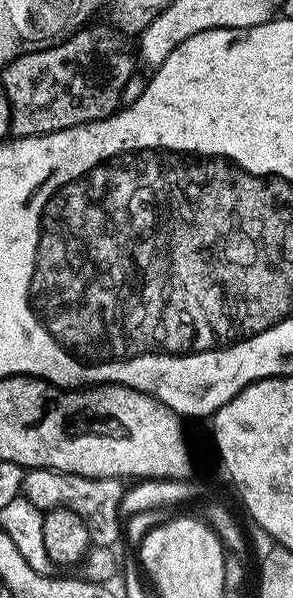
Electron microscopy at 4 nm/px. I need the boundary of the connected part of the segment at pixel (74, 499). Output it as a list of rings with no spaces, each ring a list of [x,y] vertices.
[[[28,469],[22,478],[21,496],[43,511],[67,509],[76,511],[90,532],[90,540],[98,547],[117,546],[124,533],[121,501],[124,485],[116,477],[81,477],[71,473],[61,473],[55,469]]]

